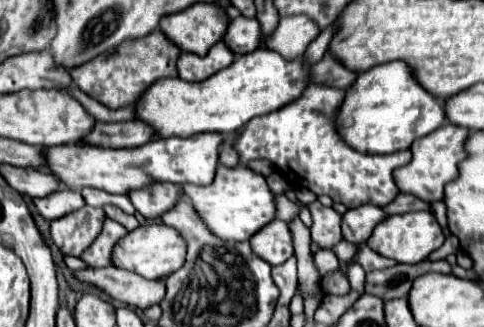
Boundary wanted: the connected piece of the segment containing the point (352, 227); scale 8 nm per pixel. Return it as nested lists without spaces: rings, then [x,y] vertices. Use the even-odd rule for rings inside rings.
[[[359,205],[343,215],[343,239],[349,243],[365,243],[375,225],[387,219],[387,213],[375,205]]]

